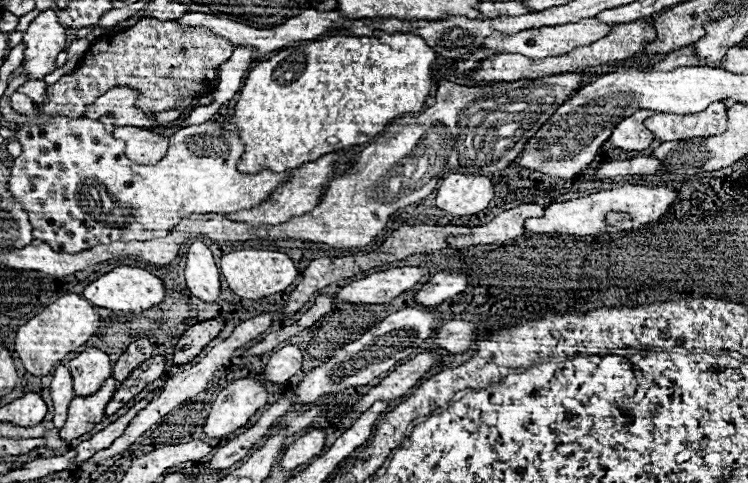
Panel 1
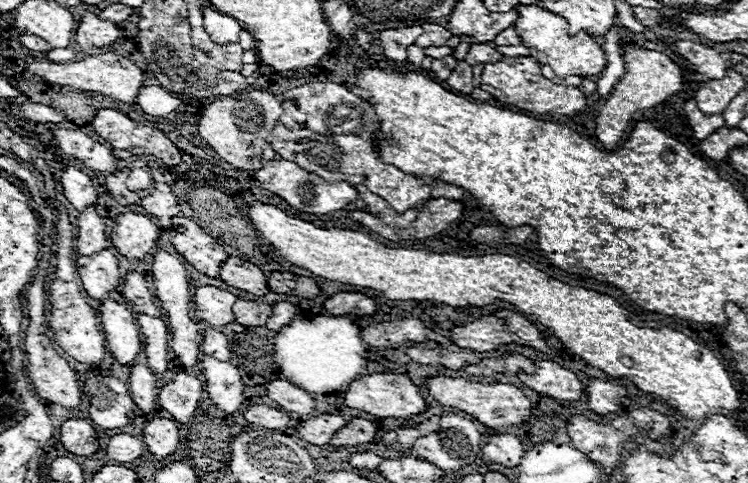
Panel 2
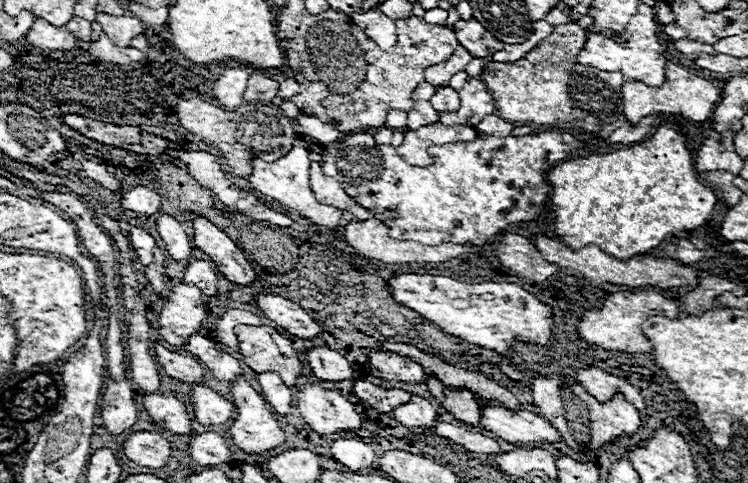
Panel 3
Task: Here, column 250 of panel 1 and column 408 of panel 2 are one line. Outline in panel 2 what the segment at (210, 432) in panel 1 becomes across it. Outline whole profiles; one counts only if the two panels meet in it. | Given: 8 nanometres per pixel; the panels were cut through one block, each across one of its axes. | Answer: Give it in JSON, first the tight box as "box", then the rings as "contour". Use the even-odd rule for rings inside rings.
{"box":[344,374,426,418],"contour":[[[370,374],[354,380],[348,390],[344,392],[344,404],[378,418],[410,418],[416,414],[426,412],[424,398],[420,396],[418,386],[410,382],[404,374]]]}

